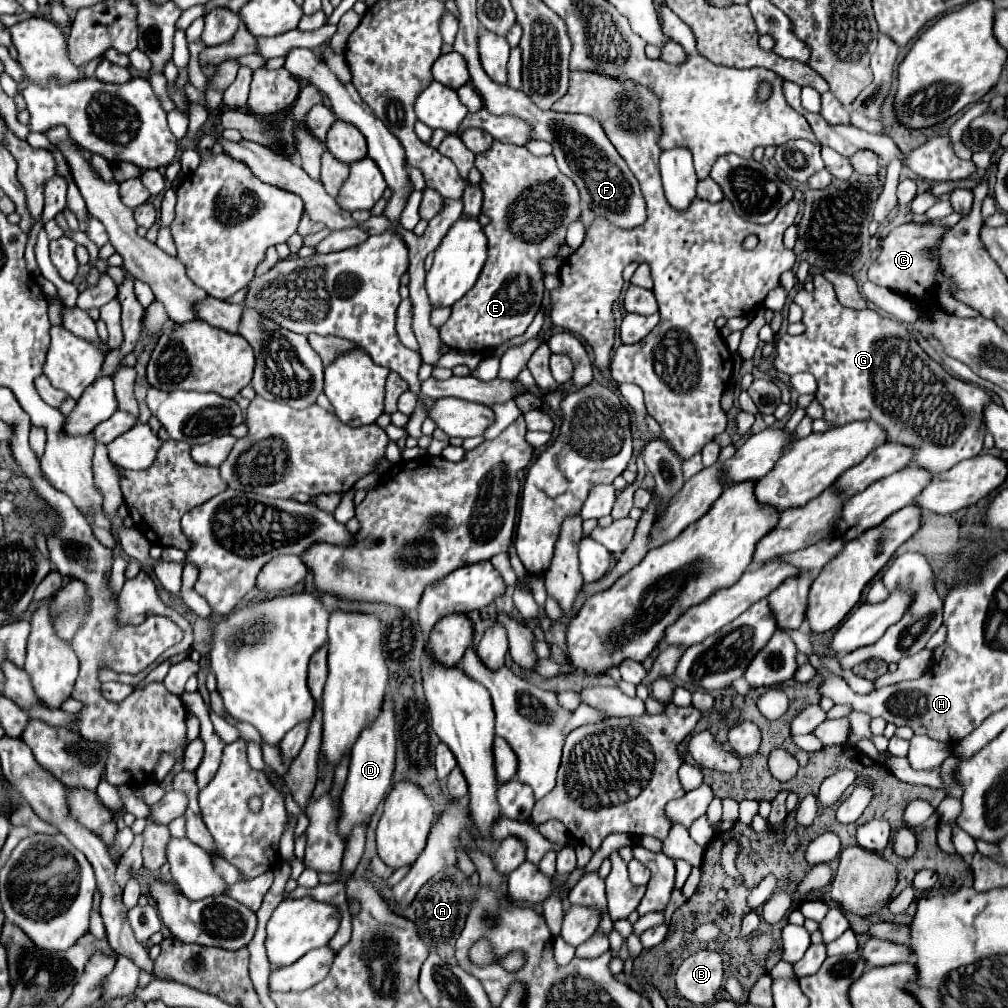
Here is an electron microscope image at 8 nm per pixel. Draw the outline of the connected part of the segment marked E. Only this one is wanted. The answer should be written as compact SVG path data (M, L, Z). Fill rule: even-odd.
M494 142L488 152L476 156L476 168L482 172L480 188L484 192L482 214L490 218L490 224L484 228L488 238L488 260L478 276L478 282L462 300L452 306L452 314L446 324L440 328L442 342L448 348L462 352L482 352L492 350L506 342L508 338L520 336L526 332L536 312L540 310L540 302L544 296L542 270L538 260L544 256L554 256L558 244L564 242L566 226L580 216L580 196L576 184L564 176L554 156L534 156L522 146L508 146L502 142Z

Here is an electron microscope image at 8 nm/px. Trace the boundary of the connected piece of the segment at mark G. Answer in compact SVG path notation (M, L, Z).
M816 274L812 282L814 292L800 290L794 296L794 302L802 306L802 324L806 330L800 336L780 338L774 358L776 370L788 376L796 372L810 372L818 382L818 402L824 406L824 418L830 424L840 426L854 420L872 418L888 432L890 442L916 448L914 462L932 472L950 470L954 464L970 456L978 456L982 450L982 414L978 406L984 406L990 396L980 386L950 376L918 346L906 326L894 320L884 320L872 308L844 308L836 298L834 286L824 280L822 274Z

